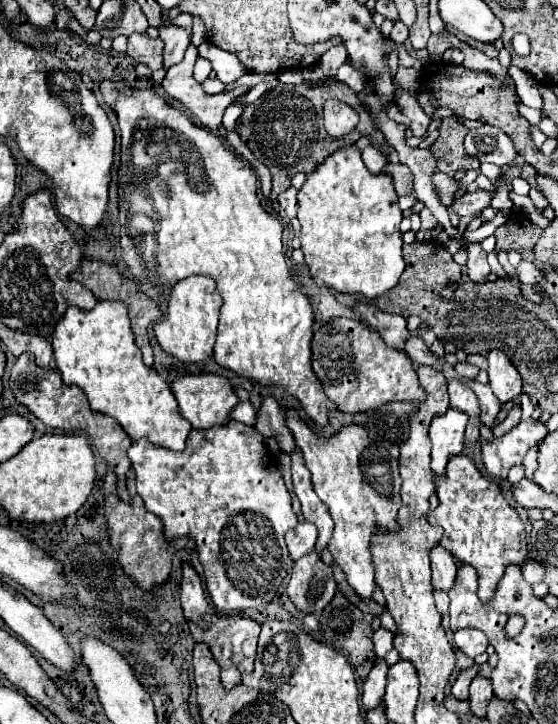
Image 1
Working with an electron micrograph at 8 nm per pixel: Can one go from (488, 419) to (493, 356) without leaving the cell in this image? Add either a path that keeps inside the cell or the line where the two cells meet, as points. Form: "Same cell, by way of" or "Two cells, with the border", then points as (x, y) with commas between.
Two cells, with the border (489, 384), (492, 393), (496, 395), (496, 397), (500, 400), (500, 403), (502, 404)

